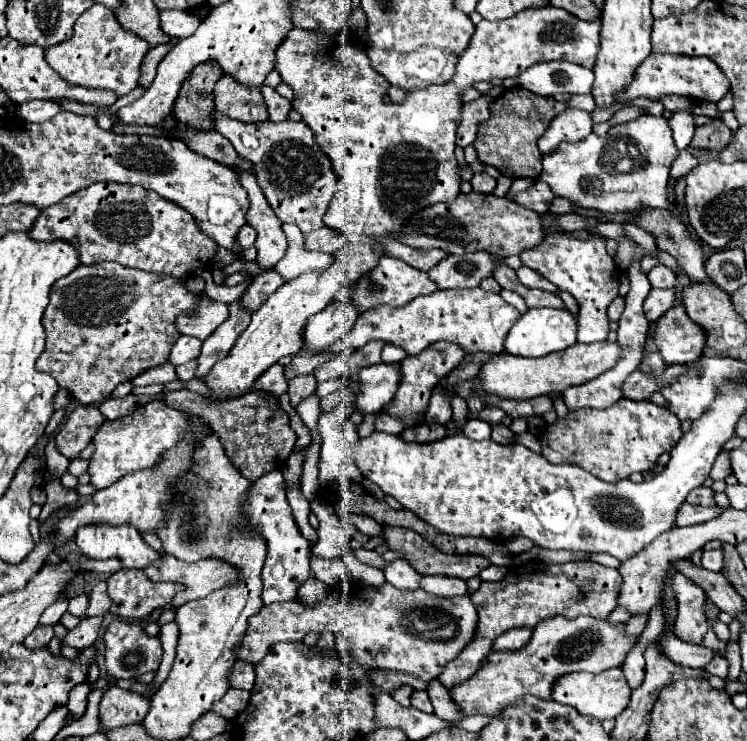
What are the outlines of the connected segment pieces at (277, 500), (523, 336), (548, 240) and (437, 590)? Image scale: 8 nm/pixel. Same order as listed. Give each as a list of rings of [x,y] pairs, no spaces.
[[[280,471],[268,473],[266,477],[252,482],[250,495],[244,503],[244,513],[246,513],[246,519],[250,521],[250,527],[254,527],[267,543],[267,557],[261,573],[264,585],[262,601],[266,605],[296,599],[298,587],[310,577],[310,543],[302,537],[294,521],[282,483],[284,483],[284,477]]]
[[[528,309],[510,329],[506,351],[516,357],[544,357],[576,343],[576,319],[568,309]]]
[[[548,212],[541,215],[541,225],[546,237],[520,253],[524,265],[532,265],[542,277],[552,281],[560,291],[568,291],[576,301],[580,312],[577,318],[577,342],[594,343],[604,341],[608,336],[608,305],[618,297],[618,267],[606,253],[606,237],[592,233],[588,239],[572,239],[564,229],[555,223],[555,215]]]
[[[428,575],[420,581],[422,589],[438,595],[438,597],[454,597],[454,595],[466,595],[468,587],[464,579],[458,577],[442,577],[442,575]]]

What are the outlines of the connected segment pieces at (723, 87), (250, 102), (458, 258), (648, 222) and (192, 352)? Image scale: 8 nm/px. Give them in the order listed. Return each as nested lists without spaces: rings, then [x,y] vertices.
[[[650,55],[634,75],[628,89],[618,97],[618,101],[636,99],[636,97],[648,97],[658,99],[662,95],[684,95],[694,97],[700,101],[712,101],[718,103],[726,93],[730,91],[730,81],[722,71],[706,57],[678,57],[678,55]]]
[[[222,75],[214,87],[216,109],[238,121],[266,121],[268,109],[260,87],[246,87],[230,75]]]
[[[486,251],[448,255],[438,267],[430,269],[430,279],[440,289],[464,289],[478,287],[482,279],[490,277],[496,269],[498,259]]]
[[[642,207],[632,223],[644,231],[648,231],[660,251],[670,253],[678,265],[688,273],[690,281],[710,281],[704,271],[704,255],[700,245],[690,239],[686,225],[682,225],[676,211],[670,209],[652,209]]]
[[[182,335],[182,337],[174,343],[174,347],[172,347],[170,363],[172,363],[172,365],[182,365],[182,363],[188,363],[188,361],[192,361],[192,359],[198,359],[198,355],[200,355],[200,345],[202,345],[200,339]]]

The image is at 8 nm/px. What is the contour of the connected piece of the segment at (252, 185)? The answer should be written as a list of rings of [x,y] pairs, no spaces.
[[[240,175],[240,183],[246,189],[248,199],[250,199],[250,209],[246,213],[246,221],[250,225],[254,225],[254,229],[258,231],[256,263],[262,269],[272,269],[286,255],[286,249],[288,249],[286,237],[280,229],[282,223],[278,221],[274,211],[268,207],[268,201],[266,201],[262,189],[258,187],[254,175]]]

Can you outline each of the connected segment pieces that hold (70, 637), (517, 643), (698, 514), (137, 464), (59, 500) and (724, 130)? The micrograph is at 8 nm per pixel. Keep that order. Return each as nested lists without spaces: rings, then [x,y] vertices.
[[[88,617],[82,619],[78,627],[74,627],[72,631],[68,631],[68,635],[62,639],[62,643],[74,647],[74,649],[86,649],[90,645],[94,645],[98,631],[102,625],[102,617]]]
[[[524,627],[524,629],[510,629],[506,633],[502,633],[496,643],[494,643],[494,649],[496,651],[504,651],[504,649],[520,649],[524,647],[528,641],[530,641],[530,635],[532,635],[532,629]]]
[[[682,503],[682,507],[678,509],[676,527],[686,527],[686,525],[696,525],[696,523],[704,523],[706,519],[714,519],[714,515],[720,515],[722,509],[720,507],[694,507],[690,503]]]
[[[152,401],[136,407],[130,415],[104,421],[100,431],[94,437],[96,451],[90,459],[88,473],[92,477],[92,485],[106,489],[116,483],[122,475],[132,471],[144,471],[158,463],[164,451],[172,449],[186,431],[186,417],[180,411],[166,407],[162,401]]]
[[[52,479],[48,485],[46,485],[46,495],[48,495],[48,501],[46,505],[42,507],[42,513],[40,513],[40,523],[44,523],[46,519],[50,519],[52,513],[56,513],[58,509],[62,507],[70,507],[78,501],[78,495],[74,489],[64,489],[60,479]]]
[[[720,119],[696,127],[696,133],[692,137],[690,147],[692,149],[706,149],[706,151],[722,151],[722,147],[726,147],[726,143],[730,143],[730,129],[726,125],[722,125]]]

